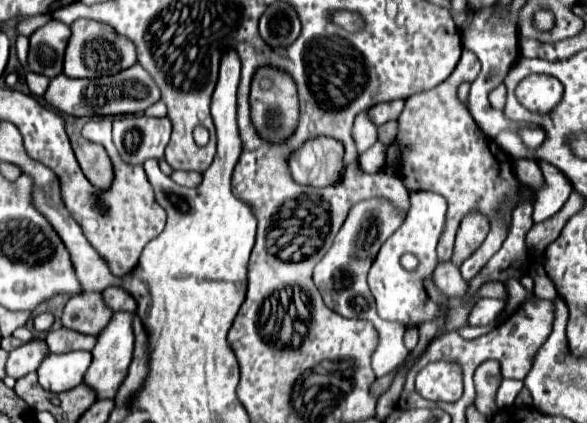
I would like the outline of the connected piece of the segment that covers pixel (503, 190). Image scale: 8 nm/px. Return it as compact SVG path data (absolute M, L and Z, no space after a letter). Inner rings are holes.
M463 51L459 65L441 85L431 91L423 91L411 95L405 101L405 109L399 117L399 135L397 139L409 147L405 161L401 163L401 177L409 191L437 191L447 199L449 215L445 223L445 231L439 239L437 255L439 261L449 261L453 254L453 241L461 219L471 209L479 209L493 215L493 211L505 211L508 231L511 226L511 211L517 201L535 199L535 193L529 187L519 185L519 181L511 171L501 173L503 163L509 163L509 157L497 147L493 139L483 135L467 107L461 105L457 97L457 87L463 81L475 81L481 73L481 63L471 51Z

